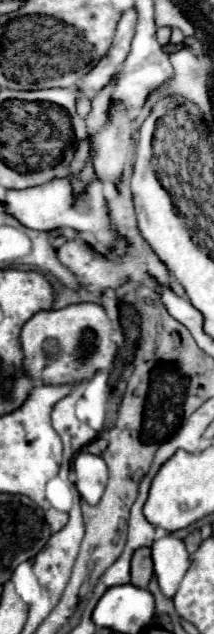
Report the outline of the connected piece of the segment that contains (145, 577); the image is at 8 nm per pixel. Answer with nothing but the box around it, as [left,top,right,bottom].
[131,548,153,588]

